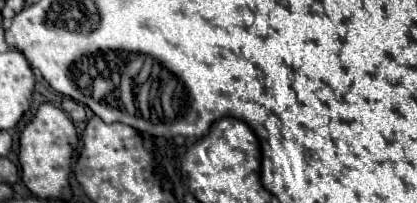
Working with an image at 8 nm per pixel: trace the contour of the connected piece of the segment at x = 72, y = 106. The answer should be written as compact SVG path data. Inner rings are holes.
M65 98L65 100L63 100L63 110L69 114L69 118L71 118L73 122L85 122L85 120L87 120L85 108L83 108L79 102L71 100L71 98Z

